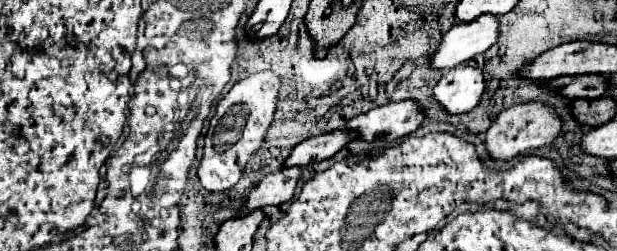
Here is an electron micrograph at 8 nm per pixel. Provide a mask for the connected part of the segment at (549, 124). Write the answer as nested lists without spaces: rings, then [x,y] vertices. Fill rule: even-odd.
[[[538,100],[520,102],[508,110],[502,110],[498,114],[498,118],[492,122],[492,126],[486,132],[486,148],[492,158],[510,160],[516,154],[530,152],[534,148],[552,144],[558,138],[560,130],[562,130],[562,118],[558,116],[556,108],[552,108],[544,102],[538,102]]]

